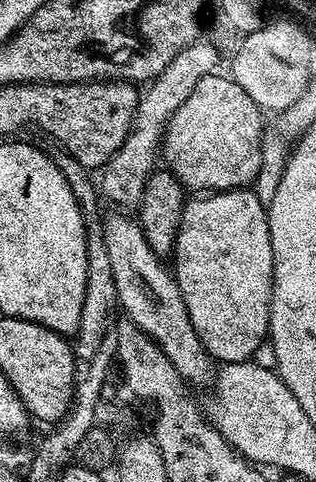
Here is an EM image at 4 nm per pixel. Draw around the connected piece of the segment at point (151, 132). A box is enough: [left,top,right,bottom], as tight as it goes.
[99,40,218,207]

